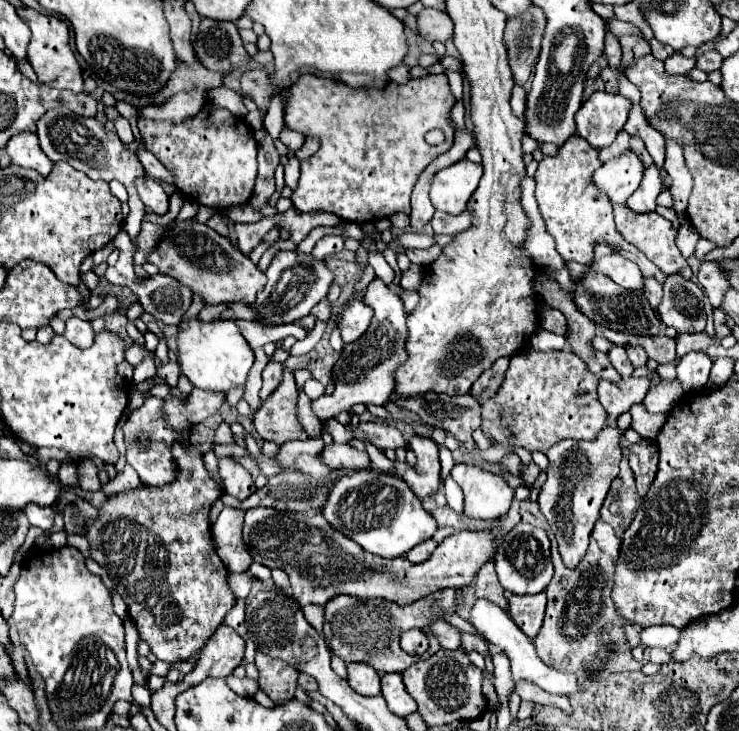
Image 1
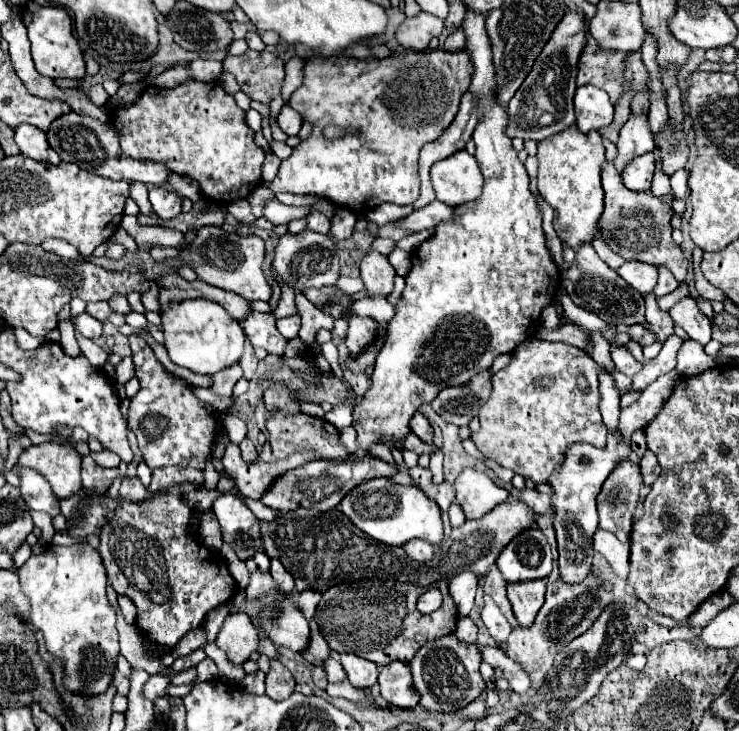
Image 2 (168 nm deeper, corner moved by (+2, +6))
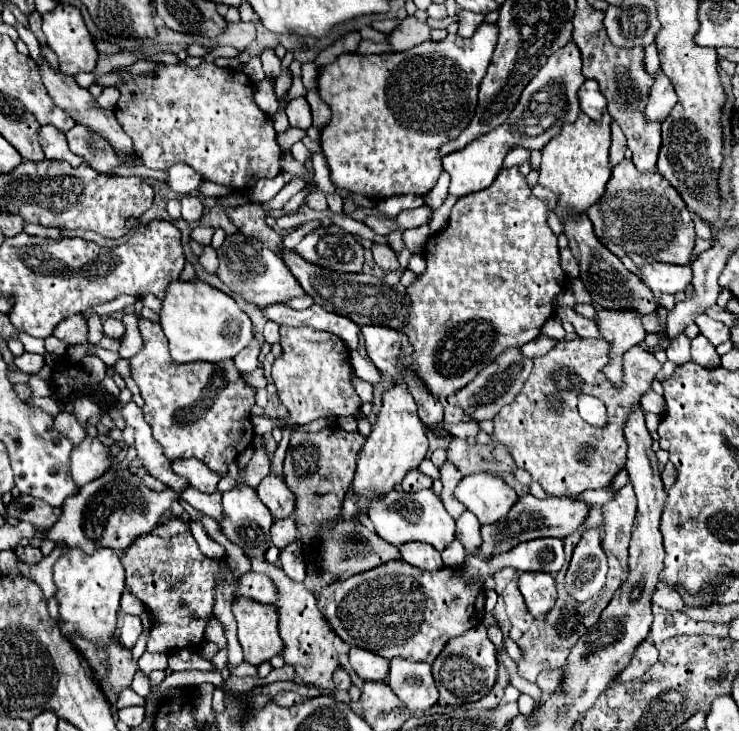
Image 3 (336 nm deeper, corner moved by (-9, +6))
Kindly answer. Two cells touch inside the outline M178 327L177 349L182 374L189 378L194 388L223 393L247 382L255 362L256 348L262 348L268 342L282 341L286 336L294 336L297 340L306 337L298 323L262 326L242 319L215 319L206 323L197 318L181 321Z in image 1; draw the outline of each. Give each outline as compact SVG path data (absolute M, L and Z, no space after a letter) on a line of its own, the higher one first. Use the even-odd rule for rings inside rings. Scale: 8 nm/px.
M197 318L181 321L178 327L177 349L181 372L189 378L194 388L226 393L247 382L255 362L255 353L234 320L215 319L206 323Z
M242 319L234 322L253 351L256 348L262 348L268 342L282 341L286 336L294 336L297 340L303 340L306 337L306 332L298 323L262 326L255 323L255 321Z

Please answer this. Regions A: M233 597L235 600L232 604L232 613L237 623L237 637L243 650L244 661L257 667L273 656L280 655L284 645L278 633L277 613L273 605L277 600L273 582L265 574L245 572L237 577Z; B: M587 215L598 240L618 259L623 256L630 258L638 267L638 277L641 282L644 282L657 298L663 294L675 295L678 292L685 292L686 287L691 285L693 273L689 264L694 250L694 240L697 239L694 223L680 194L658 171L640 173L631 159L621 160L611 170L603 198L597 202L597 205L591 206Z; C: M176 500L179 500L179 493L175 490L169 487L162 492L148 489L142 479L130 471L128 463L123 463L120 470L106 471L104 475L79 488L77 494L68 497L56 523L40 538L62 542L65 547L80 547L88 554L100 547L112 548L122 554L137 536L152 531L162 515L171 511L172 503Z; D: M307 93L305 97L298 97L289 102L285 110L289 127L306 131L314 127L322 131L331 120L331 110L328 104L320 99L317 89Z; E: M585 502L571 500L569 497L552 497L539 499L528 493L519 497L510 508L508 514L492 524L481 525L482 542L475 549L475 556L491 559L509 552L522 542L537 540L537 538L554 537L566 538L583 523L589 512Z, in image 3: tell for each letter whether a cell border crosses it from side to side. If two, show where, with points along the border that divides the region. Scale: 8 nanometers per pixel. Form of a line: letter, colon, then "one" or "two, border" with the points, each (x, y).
A: two, border (235, 598), (241, 596), (249, 600), (272, 605)
B: two, border (688, 265), (652, 261), (638, 267)
C: one
D: two, border (305, 97), (310, 108), (312, 126)
E: one

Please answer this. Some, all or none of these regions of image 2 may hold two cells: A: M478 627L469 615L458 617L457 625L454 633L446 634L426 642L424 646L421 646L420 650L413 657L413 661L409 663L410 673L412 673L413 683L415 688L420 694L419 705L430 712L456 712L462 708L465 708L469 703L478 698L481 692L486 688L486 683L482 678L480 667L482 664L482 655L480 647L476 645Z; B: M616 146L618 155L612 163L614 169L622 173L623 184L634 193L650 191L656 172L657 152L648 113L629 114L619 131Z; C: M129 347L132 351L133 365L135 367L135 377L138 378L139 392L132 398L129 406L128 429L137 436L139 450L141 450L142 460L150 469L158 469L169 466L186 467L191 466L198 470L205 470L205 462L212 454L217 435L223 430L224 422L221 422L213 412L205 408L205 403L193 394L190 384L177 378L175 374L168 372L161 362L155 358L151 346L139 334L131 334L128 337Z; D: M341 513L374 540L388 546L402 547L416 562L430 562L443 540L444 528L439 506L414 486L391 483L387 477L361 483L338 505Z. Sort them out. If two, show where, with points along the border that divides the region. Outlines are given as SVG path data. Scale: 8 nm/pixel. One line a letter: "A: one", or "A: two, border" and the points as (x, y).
A: two, border (454, 632), (463, 641), (475, 643)
B: two, border (654, 151), (651, 150), (635, 156), (622, 170), (622, 173)
C: one
D: two, border (401, 546), (409, 539), (414, 538), (424, 539), (436, 546)

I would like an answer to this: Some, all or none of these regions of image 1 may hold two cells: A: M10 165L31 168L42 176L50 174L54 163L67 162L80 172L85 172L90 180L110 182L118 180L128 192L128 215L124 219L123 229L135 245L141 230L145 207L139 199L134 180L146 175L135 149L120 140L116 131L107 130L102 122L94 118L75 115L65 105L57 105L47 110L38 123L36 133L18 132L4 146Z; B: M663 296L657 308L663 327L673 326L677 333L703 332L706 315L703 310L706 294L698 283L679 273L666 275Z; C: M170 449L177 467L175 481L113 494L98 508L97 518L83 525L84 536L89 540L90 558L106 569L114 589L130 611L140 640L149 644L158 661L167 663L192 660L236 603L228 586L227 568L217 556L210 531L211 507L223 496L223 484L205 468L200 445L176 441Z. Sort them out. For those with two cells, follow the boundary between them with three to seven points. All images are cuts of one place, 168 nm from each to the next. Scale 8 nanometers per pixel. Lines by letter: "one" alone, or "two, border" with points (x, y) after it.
A: two, border (36, 133), (40, 149), (54, 162)
B: one
C: one

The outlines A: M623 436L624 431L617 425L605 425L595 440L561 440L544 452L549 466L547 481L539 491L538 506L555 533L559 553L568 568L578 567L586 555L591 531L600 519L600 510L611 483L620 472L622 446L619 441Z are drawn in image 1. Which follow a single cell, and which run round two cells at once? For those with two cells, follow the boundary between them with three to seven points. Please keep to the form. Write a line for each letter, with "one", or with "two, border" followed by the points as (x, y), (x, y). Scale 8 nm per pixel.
A: one

